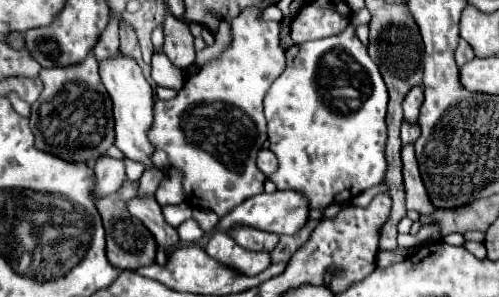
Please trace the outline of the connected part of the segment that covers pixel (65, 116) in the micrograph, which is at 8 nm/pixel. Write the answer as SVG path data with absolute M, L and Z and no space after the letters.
M89 55L81 67L55 67L55 69L43 69L41 71L43 81L43 93L41 97L31 105L31 131L35 135L35 147L39 151L45 151L53 157L65 159L69 163L89 163L91 159L99 159L107 153L107 149L115 141L113 131L113 111L111 111L111 99L99 79L97 73L97 59L95 55Z

